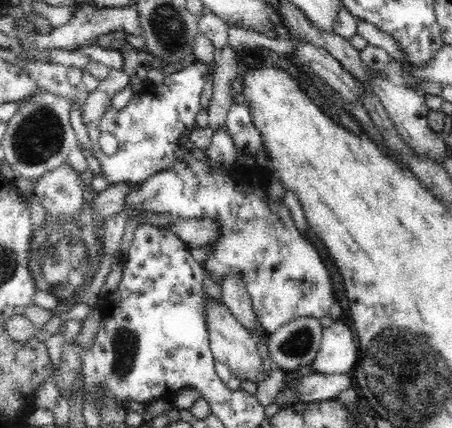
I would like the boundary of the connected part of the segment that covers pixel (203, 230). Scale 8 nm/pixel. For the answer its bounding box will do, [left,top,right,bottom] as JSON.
[165,217,221,249]

